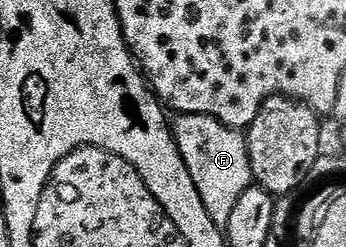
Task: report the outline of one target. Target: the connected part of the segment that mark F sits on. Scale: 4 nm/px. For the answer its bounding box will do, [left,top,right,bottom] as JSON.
[171,113,254,227]

